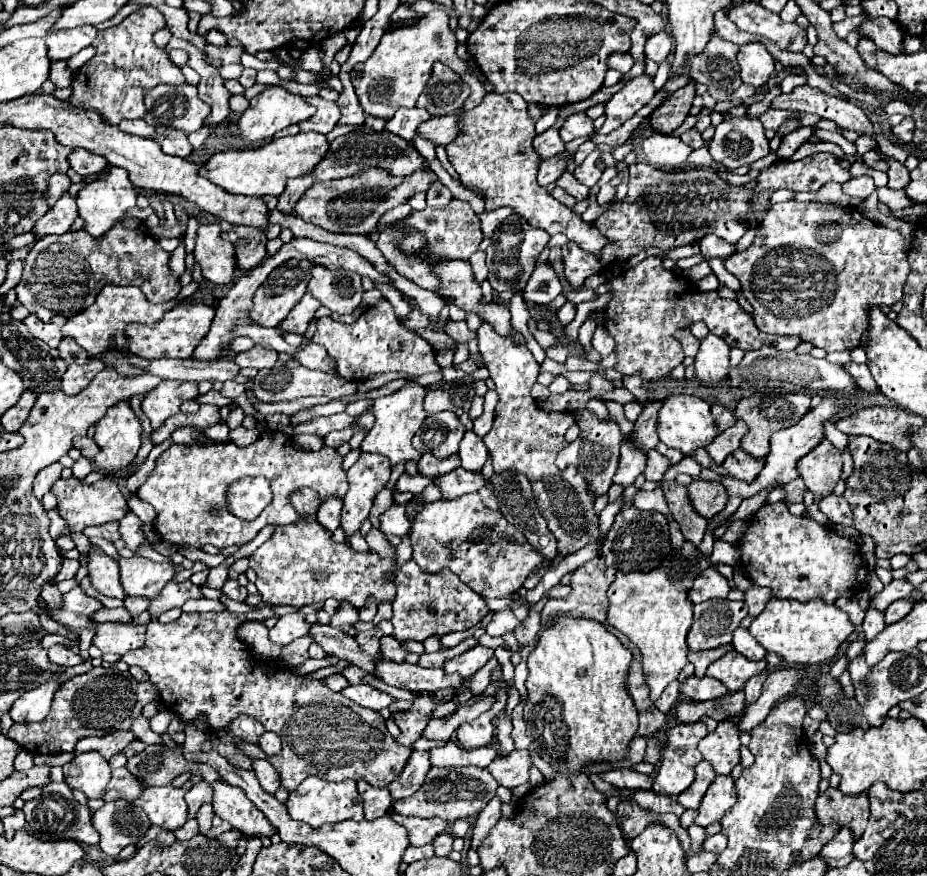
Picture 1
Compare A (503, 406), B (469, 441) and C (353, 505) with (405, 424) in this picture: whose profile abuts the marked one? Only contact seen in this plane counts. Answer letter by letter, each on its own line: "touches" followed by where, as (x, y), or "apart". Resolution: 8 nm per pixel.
A: apart
B: apart
C: touches (381, 455)

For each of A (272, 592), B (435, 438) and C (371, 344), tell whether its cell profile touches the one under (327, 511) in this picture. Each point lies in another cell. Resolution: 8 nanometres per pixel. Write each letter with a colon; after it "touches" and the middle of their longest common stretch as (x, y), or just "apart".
A: touches (319, 522)
B: apart
C: apart

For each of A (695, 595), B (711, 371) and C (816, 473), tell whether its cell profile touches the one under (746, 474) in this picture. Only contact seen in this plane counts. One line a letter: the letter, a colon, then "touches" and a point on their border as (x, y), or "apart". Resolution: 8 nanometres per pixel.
A: apart
B: apart
C: apart

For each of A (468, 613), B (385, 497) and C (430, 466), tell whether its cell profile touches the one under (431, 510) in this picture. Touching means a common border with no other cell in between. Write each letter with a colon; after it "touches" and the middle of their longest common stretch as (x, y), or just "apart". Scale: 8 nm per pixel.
A: touches (452, 572)
B: apart
C: apart

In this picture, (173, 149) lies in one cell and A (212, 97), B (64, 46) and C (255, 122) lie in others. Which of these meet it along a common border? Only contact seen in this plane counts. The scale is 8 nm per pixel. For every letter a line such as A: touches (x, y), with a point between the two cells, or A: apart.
A: apart
B: apart
C: apart

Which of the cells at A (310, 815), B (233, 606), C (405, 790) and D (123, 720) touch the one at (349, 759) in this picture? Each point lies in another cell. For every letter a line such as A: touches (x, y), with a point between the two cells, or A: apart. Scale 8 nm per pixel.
A: touches (323, 779)
B: touches (240, 613)
C: touches (402, 769)
D: touches (156, 688)

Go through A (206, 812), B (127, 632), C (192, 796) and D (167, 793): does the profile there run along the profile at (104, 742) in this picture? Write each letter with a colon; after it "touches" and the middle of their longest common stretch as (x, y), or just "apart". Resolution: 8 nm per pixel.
A: apart
B: apart
C: apart
D: apart

